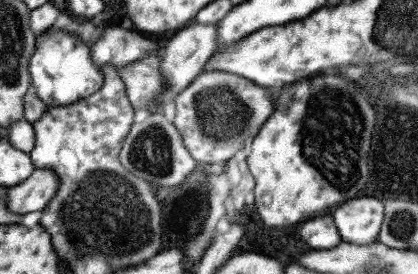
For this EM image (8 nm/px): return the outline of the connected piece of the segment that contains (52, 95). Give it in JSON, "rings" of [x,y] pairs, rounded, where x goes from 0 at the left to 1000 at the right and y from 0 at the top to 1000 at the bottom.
{"rings":[[[129,95],[110,124],[89,139],[86,190],[77,204],[74,277],[91,358],[120,387],[167,387],[218,343],[234,336],[249,310],[249,277],[220,212],[220,175],[201,161],[191,131],[148,117]]]}

